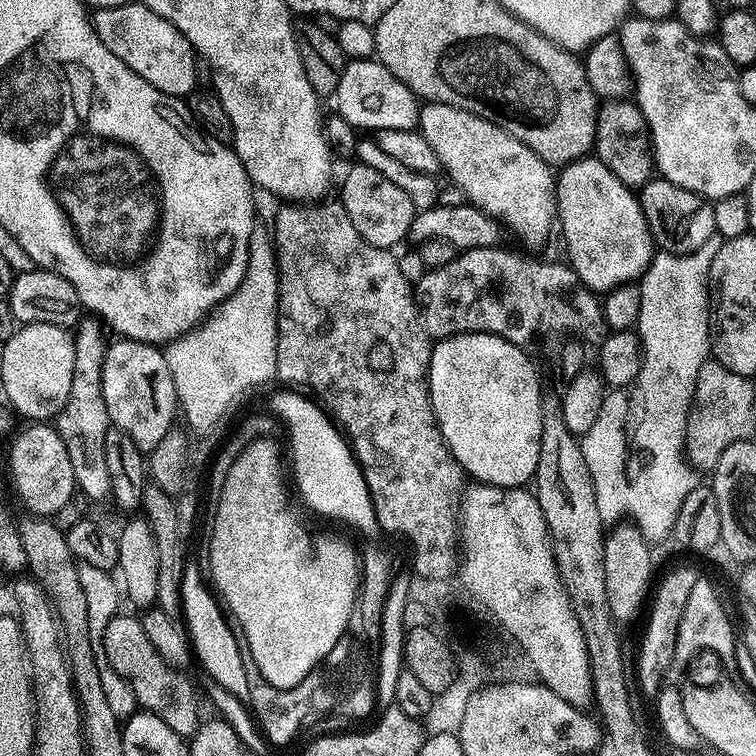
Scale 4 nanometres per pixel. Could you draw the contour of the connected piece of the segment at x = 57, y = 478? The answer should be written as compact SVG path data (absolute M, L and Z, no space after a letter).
M48 422L33 423L13 442L8 452L8 476L21 506L28 511L25 513L36 518L54 517L77 491L66 442L62 442L55 427Z

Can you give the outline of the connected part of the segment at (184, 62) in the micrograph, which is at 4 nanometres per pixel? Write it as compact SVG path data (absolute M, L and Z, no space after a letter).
M130 2L126 6L117 6L114 10L92 12L90 19L96 27L98 38L134 74L146 78L150 86L162 90L168 96L187 98L197 87L195 78L196 51L188 39L177 30L166 18L154 14L142 2Z

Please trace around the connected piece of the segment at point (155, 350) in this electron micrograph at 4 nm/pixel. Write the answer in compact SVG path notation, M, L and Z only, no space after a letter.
M116 338L111 341L104 355L102 362L102 398L106 398L106 410L111 427L122 430L122 434L130 434L130 438L134 438L134 446L140 449L141 453L147 454L154 450L154 446L158 446L158 442L162 442L162 438L166 438L168 432L173 431L174 424L172 419L178 416L178 401L176 398L176 387L174 386L174 378L170 374L170 366L166 366L166 358L163 351L155 344L147 344L146 342L138 342L127 338Z

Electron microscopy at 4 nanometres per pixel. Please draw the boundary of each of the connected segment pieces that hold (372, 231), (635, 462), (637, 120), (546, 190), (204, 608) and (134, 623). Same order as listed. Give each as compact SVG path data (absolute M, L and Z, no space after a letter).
M359 162L353 165L340 184L338 201L346 210L346 214L350 214L350 222L354 222L354 230L358 230L358 234L362 234L362 238L366 238L370 246L395 249L395 244L405 243L418 209L402 189L394 186L390 178L378 174L374 166L366 166Z
M711 236L706 242L702 242L702 246L698 246L698 250L694 250L685 256L676 256L672 252L657 251L652 257L650 266L645 270L642 279L639 281L640 293L642 294L642 314L641 321L647 322L652 320L652 337L645 339L642 344L642 359L640 361L640 369L638 374L624 388L611 389L605 395L602 402L602 410L598 410L598 418L594 418L594 424L590 426L588 432L583 433L579 437L580 449L582 450L582 458L586 458L586 466L590 466L590 478L594 482L594 494L598 502L598 514L605 522L620 522L623 516L629 516L633 520L635 531L639 532L645 540L655 542L655 540L669 539L672 536L672 528L676 524L678 518L678 510L682 506L682 502L686 498L686 494L690 494L690 490L698 487L697 469L693 468L686 459L684 451L684 435L686 434L686 422L688 421L688 412L692 409L692 395L696 389L696 379L698 378L698 370L702 370L705 360L709 359L710 349L708 346L708 271L712 265L714 254L718 254L718 250L724 244L725 239L722 236Z
M631 99L610 100L599 105L596 113L594 156L627 188L639 190L653 179L654 157L652 142L648 135L648 123L644 121L640 107Z
M428 102L420 109L418 121L419 131L424 133L426 142L430 142L430 150L438 154L443 175L448 175L456 183L463 199L482 210L493 220L507 227L524 244L532 248L540 248L554 232L556 214L556 182L553 169L534 150L530 150L518 138L514 138L506 130L502 130L494 122L482 118L478 114L470 114L461 108Z
M191 558L185 559L183 566L183 578L180 583L180 614L183 614L182 619L186 634L189 638L195 659L196 656L204 668L204 674L213 679L215 683L222 686L230 694L234 695L238 701L247 703L248 693L246 685L246 674L243 673L241 655L238 652L238 646L235 645L234 636L230 633L229 628L225 624L223 613L218 610L216 596L204 586L202 576L200 574L200 568L202 572L202 566L191 560Z
M117 614L110 618L104 624L102 629L102 637L104 636L104 652L102 648L102 656L106 659L107 667L113 668L121 678L130 686L130 690L134 690L134 698L137 705L145 712L152 712L158 718L162 718L162 722L166 722L166 726L170 726L170 730L174 730L182 737L191 737L192 733L198 727L198 719L196 720L196 696L192 693L192 688L188 685L188 680L184 674L180 674L177 680L172 680L174 669L160 657L158 650L154 650L154 646L150 646L150 638L146 638L146 630L144 629L144 621L139 615L123 616Z

